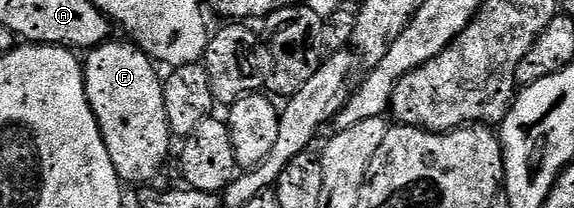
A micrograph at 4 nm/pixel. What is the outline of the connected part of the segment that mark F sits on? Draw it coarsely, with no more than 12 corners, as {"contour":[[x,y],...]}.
{"contour":[[133,42],[93,48],[86,96],[118,178],[150,185],[172,142]]}

